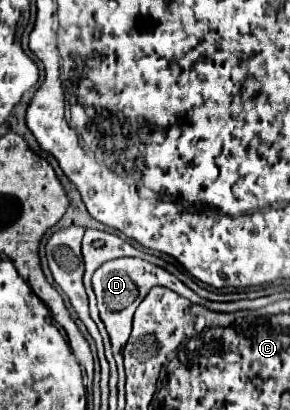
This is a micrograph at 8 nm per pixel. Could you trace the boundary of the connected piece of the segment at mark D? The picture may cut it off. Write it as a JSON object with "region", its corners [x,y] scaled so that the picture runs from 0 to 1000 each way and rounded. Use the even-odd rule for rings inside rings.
{"region":[[[403,629],[403,634],[369,634],[348,654],[328,659],[321,678],[321,707],[328,707],[328,722],[334,722],[334,751],[341,751],[341,771],[376,810],[376,824],[383,824],[383,844],[390,844],[390,863],[397,873],[417,868],[424,859],[424,844],[438,839],[438,824],[452,815],[452,780],[459,780],[459,761],[466,751],[486,741],[486,732],[507,722],[507,712],[528,702],[528,698],[569,698],[597,712],[610,712],[617,722],[659,732],[666,741],[693,741],[721,756],[748,756],[748,761],[803,761],[803,756],[831,756],[831,751],[859,751],[872,756],[872,732],[824,732],[824,737],[721,737],[721,732],[700,732],[693,722],[679,722],[666,707],[652,707],[624,683],[610,683],[597,668],[583,668],[576,659],[521,644],[521,639],[500,639],[486,629]]]}

